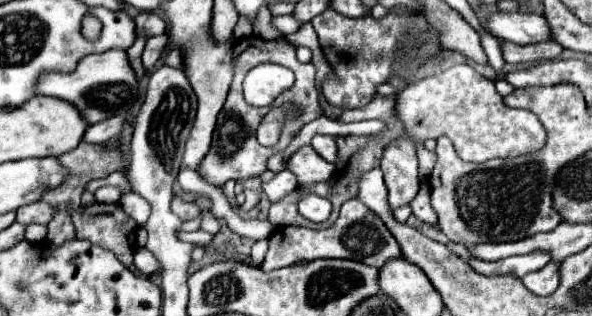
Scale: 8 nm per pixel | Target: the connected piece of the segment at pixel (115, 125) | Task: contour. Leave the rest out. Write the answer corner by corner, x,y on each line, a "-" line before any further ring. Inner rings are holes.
121,115
109,117
107,121
89,125
89,129
85,131
83,141
87,141
87,143
105,143
105,141
117,137
123,131
125,125
127,125
127,119
125,117
121,117

